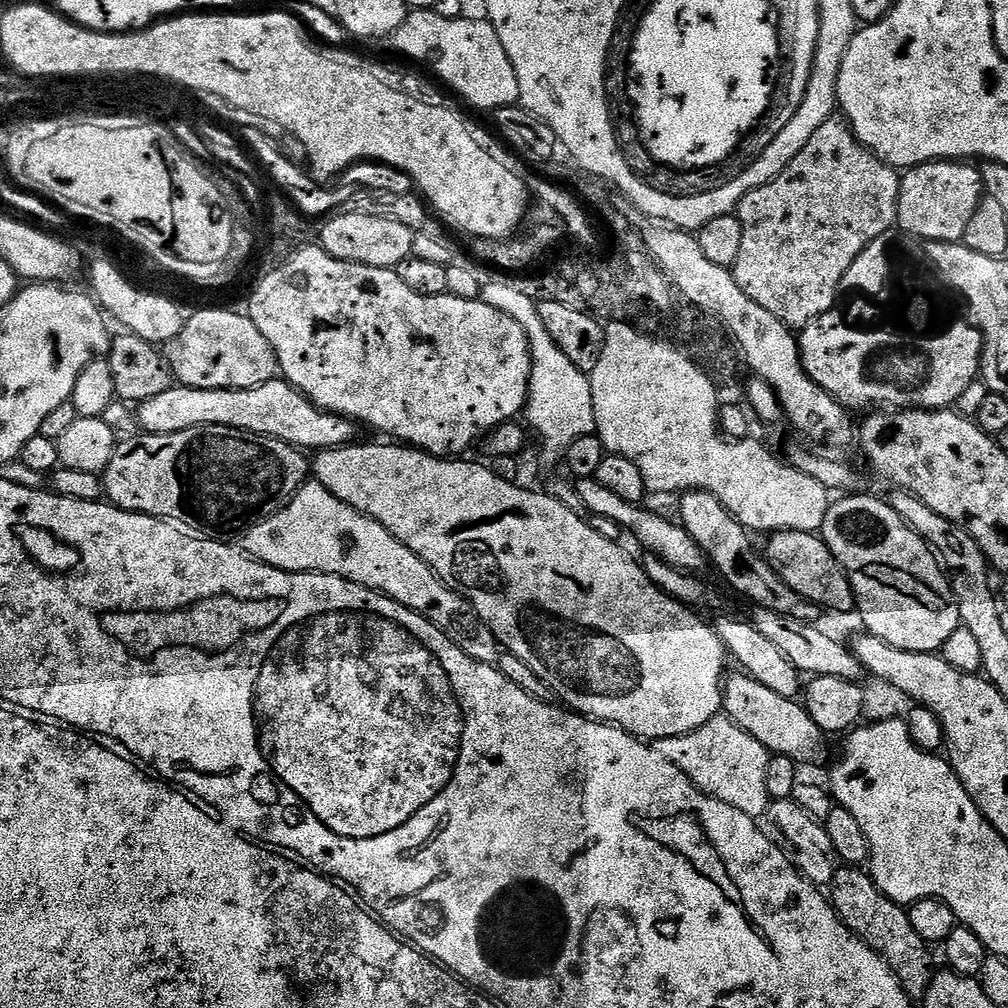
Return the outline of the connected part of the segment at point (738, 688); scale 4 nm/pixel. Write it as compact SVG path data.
M736 670L730 676L722 684L722 712L727 719L746 730L746 734L758 738L769 753L795 760L797 765L812 764L823 754L826 733L810 718L803 703L766 690L766 686L743 671Z

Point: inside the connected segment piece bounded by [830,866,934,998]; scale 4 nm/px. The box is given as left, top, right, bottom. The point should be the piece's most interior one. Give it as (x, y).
(885, 926)

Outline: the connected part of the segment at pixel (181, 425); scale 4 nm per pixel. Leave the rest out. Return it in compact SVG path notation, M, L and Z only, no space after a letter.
M283 378L267 380L262 386L253 388L223 388L202 390L173 386L158 398L143 400L135 409L136 416L145 433L153 436L174 434L178 430L190 430L194 426L230 426L243 432L269 436L291 444L297 450L312 448L343 448L357 439L357 425L347 418L324 412L301 395Z

